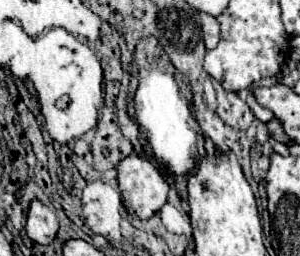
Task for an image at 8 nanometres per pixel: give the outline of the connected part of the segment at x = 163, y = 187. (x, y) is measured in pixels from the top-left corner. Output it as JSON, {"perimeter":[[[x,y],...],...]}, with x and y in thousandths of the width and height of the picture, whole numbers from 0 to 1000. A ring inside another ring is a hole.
{"perimeter":[[[450,594],[397,633],[390,680],[397,742],[423,813],[437,813],[470,859],[503,852],[557,789],[563,719],[497,625]]]}

